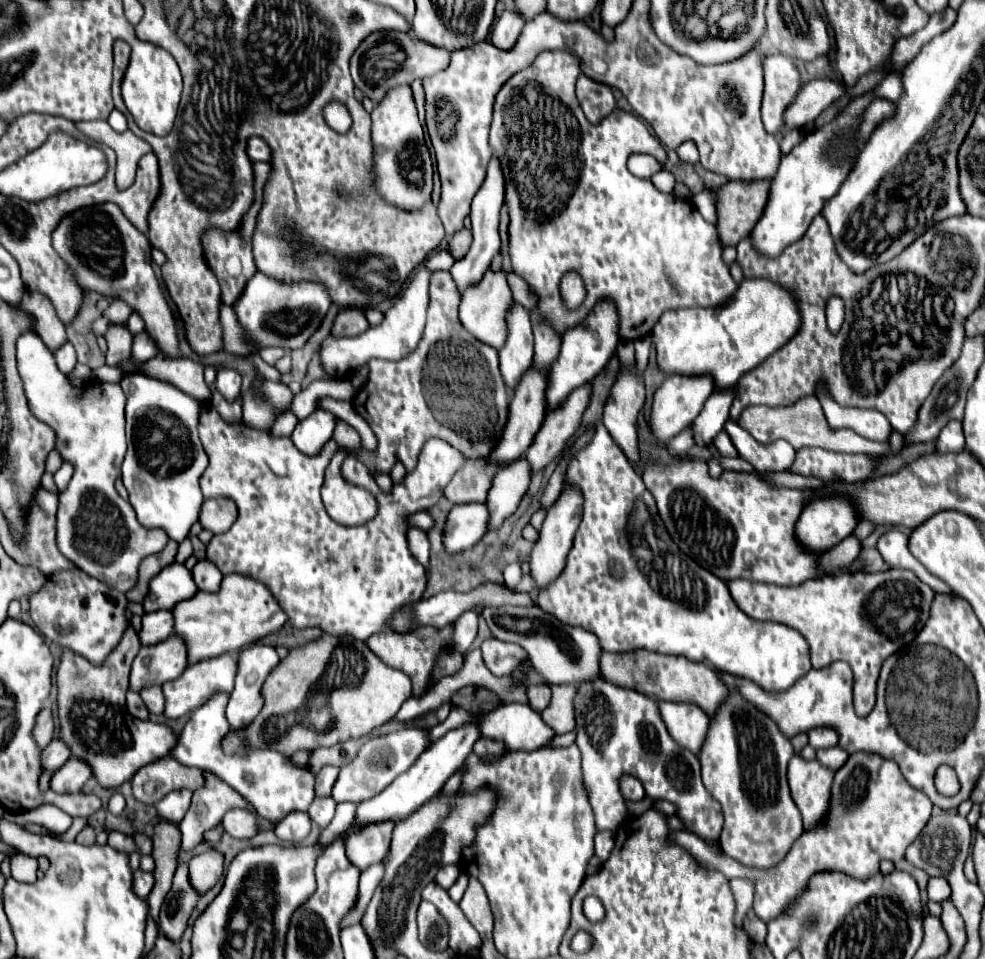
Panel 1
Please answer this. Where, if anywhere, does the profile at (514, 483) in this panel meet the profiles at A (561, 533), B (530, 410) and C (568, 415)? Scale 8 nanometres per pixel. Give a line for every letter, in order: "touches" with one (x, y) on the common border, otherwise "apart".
A: apart
B: touches (511, 462)
C: touches (529, 465)

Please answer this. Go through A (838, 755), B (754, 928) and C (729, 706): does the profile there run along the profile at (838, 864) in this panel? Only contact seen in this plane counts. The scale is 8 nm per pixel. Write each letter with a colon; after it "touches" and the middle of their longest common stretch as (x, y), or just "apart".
A: touches (844, 763)
B: touches (758, 916)
C: touches (760, 867)

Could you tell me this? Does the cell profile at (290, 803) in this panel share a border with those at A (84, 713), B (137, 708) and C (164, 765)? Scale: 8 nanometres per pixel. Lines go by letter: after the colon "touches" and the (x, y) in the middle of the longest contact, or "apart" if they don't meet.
A: touches (173, 746)
B: apart
C: touches (183, 764)

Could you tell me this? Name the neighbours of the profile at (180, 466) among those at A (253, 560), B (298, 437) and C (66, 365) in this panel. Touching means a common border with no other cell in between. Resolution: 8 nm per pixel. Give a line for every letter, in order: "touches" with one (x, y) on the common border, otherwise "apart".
A: touches (204, 450)
B: apart
C: apart

